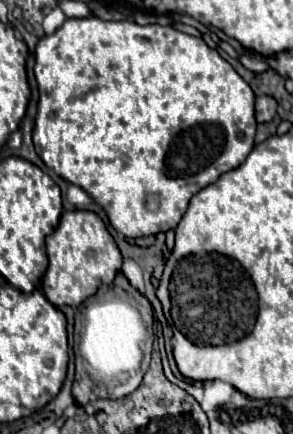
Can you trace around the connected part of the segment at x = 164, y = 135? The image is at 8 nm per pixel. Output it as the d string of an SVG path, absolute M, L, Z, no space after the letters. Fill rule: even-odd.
M98 17L86 19L66 19L60 29L52 35L46 35L36 45L36 65L34 75L38 83L39 101L33 130L33 144L45 165L58 173L68 183L82 187L108 215L110 225L130 237L148 237L156 233L166 233L178 225L182 219L188 201L206 185L218 181L218 177L234 167L238 167L254 147L256 119L254 119L254 93L250 85L234 71L234 67L220 57L216 49L210 49L200 37L182 33L174 27L164 25L138 25L134 21L102 21ZM244 131L244 139L238 139L238 133ZM158 195L160 203L156 211L146 209L146 197Z

